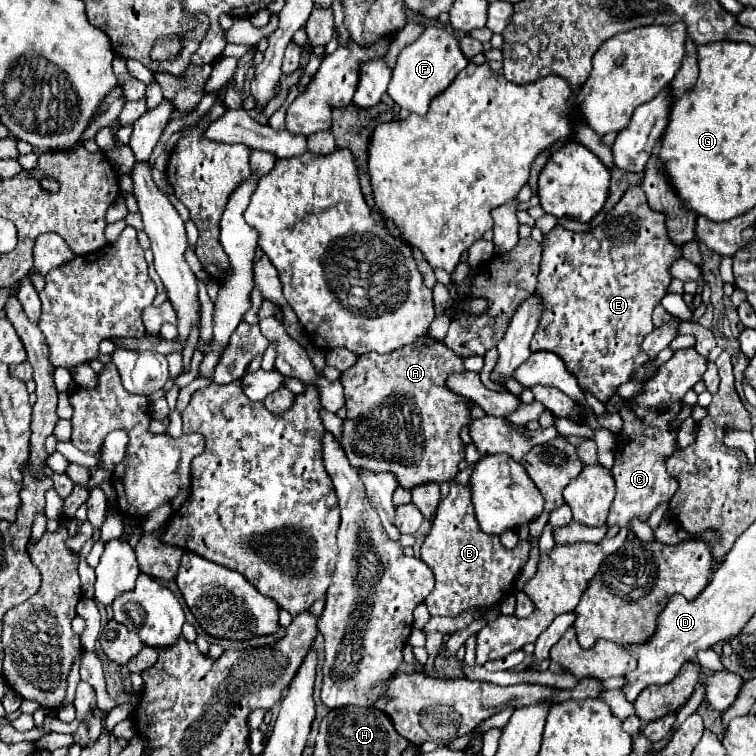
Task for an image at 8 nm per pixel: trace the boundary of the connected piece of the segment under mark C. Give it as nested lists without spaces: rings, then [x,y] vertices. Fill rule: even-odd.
[[[695,347],[675,351],[673,357],[659,367],[659,373],[643,383],[643,391],[639,395],[623,399],[623,407],[619,409],[623,429],[617,437],[615,465],[611,469],[617,483],[617,495],[607,517],[607,527],[617,525],[621,529],[629,529],[633,519],[647,521],[659,505],[669,503],[673,493],[677,493],[677,481],[663,469],[663,457],[679,451],[679,429],[673,429],[671,421],[681,413],[681,399],[703,379],[705,369],[707,359],[701,357]]]

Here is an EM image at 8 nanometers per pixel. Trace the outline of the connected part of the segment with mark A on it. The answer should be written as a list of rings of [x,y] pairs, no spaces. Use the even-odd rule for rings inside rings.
[[[421,337],[413,345],[395,349],[389,355],[367,353],[357,363],[341,373],[341,385],[345,387],[347,419],[343,427],[343,449],[347,459],[357,469],[391,471],[397,475],[401,487],[413,489],[421,483],[445,483],[457,475],[457,465],[463,461],[463,445],[459,431],[471,423],[469,399],[453,393],[447,387],[447,377],[453,373],[465,373],[463,359],[449,351],[445,343],[433,337]]]

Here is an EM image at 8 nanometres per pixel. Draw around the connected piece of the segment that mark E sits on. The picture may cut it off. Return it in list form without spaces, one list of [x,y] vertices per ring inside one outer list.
[[[631,185],[619,203],[607,213],[605,221],[591,231],[575,233],[557,225],[553,231],[543,235],[543,261],[535,293],[545,301],[545,309],[537,333],[533,335],[531,351],[557,353],[565,361],[567,369],[577,377],[579,385],[591,391],[599,401],[607,403],[615,395],[615,389],[629,381],[633,369],[649,359],[641,351],[641,341],[653,331],[651,313],[665,297],[673,279],[669,273],[671,265],[681,257],[681,247],[667,235],[665,217],[649,209],[645,191],[639,185]]]

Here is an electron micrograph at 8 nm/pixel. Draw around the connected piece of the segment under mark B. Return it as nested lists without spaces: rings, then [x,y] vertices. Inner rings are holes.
[[[451,485],[451,491],[447,499],[439,503],[439,509],[431,521],[431,529],[419,549],[419,557],[433,569],[437,579],[435,589],[425,599],[429,613],[457,617],[471,607],[491,609],[499,605],[513,593],[513,583],[527,563],[529,551],[531,543],[527,539],[517,543],[515,549],[505,549],[499,537],[481,533],[469,487]]]

